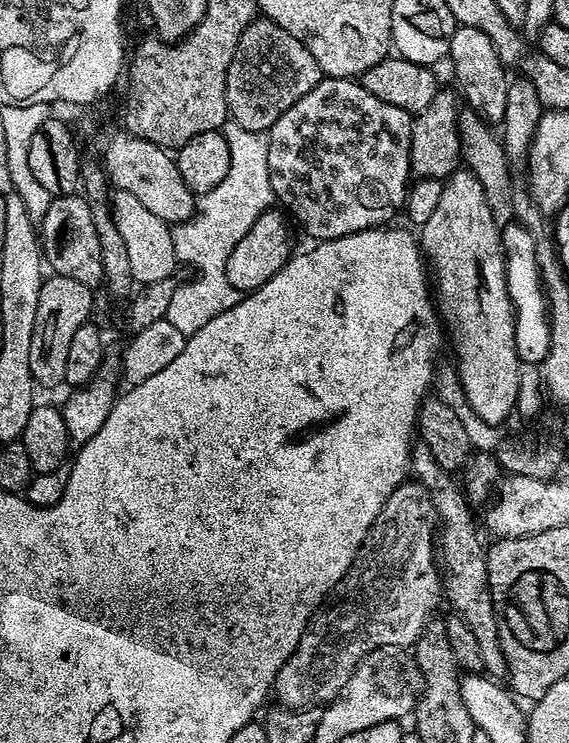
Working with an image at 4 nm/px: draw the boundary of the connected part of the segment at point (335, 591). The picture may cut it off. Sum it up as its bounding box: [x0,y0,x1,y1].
[274,482,442,708]

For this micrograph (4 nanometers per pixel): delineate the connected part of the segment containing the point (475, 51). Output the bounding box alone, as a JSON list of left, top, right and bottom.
[447,27,510,126]

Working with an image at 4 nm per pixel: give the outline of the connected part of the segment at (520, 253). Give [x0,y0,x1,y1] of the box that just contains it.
[500,220,550,366]

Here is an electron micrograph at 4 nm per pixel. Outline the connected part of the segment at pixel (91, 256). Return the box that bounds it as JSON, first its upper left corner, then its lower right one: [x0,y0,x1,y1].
[38,194,104,286]

